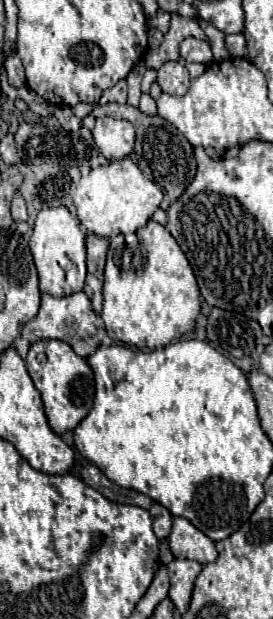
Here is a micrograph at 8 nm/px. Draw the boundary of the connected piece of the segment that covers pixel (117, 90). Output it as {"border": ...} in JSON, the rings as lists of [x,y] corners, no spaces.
{"border":[[[122,80],[122,82],[118,82],[116,86],[104,90],[98,102],[100,102],[100,104],[106,104],[106,102],[120,102],[120,104],[124,104],[124,102],[126,102],[126,82]]]}

